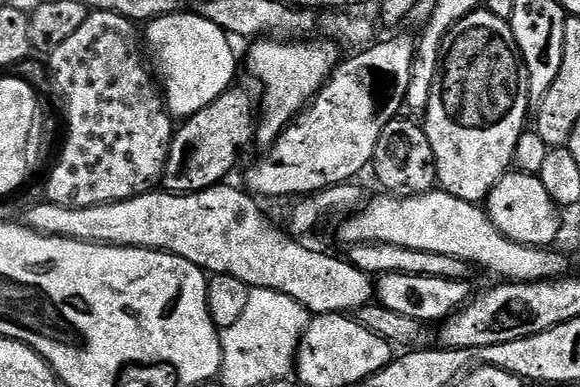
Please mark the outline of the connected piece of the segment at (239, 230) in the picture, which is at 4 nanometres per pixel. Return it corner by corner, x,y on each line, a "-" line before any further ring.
223,182
203,192
191,192
189,196
180,196
177,192
165,190
151,190
127,200
96,206
60,206
43,199
42,204
34,204
27,210
24,223
26,227
45,236
72,238
76,242
111,244
117,248
151,248
157,252
171,252
192,262
207,274
240,278
240,282
244,282
251,289
263,288
288,294
288,298
303,304
307,312
314,316
354,314
375,299
375,281
368,274
364,274
364,270
356,270
356,266
352,266
349,259
342,257
341,260
338,256
329,256
326,252
317,252
316,249
301,244
298,241
301,239
295,238
289,231
281,232
262,213
262,208
258,205
261,203
249,191
239,188
233,188
230,182

